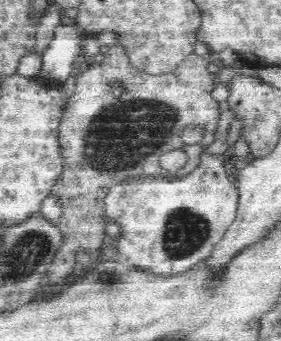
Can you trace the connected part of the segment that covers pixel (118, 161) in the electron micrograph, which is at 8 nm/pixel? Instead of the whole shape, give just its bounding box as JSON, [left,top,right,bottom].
[46,43,221,292]

